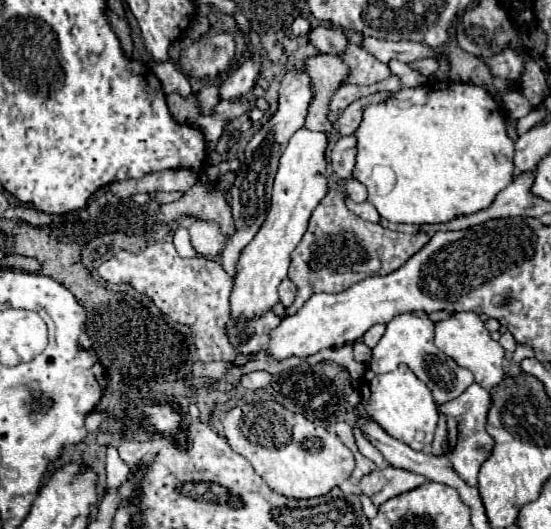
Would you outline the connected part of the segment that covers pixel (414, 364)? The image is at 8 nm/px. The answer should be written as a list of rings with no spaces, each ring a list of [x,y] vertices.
[[[399,314],[395,316],[389,324],[377,346],[373,348],[373,358],[369,362],[369,368],[377,374],[383,372],[393,372],[395,366],[407,364],[419,380],[423,380],[431,392],[437,404],[445,404],[457,396],[461,396],[471,384],[473,384],[473,374],[455,362],[451,362],[435,344],[433,344],[433,334],[435,334],[435,322],[431,318],[421,318],[415,314]]]

